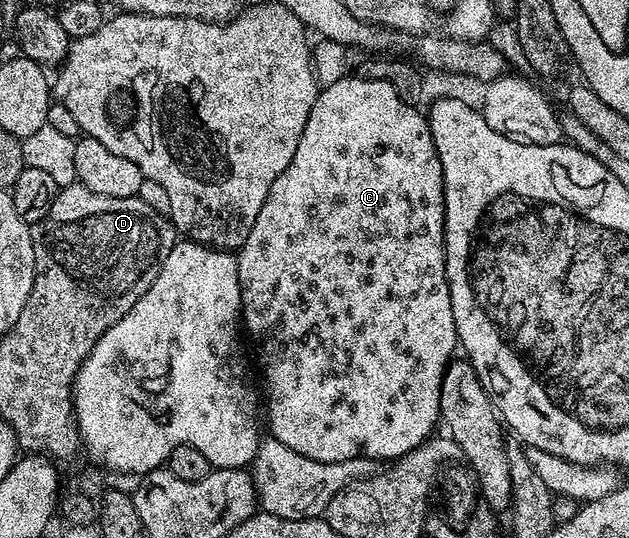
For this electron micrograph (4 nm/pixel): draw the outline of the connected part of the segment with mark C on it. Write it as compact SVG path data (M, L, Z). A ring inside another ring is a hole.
M356 73L323 88L316 96L314 109L310 109L306 129L302 129L290 165L286 165L278 181L270 185L270 193L266 193L266 201L262 209L258 209L254 229L250 229L250 237L240 246L236 264L242 327L247 338L248 335L252 338L252 347L260 362L260 375L264 378L262 391L266 396L266 427L272 430L269 431L271 438L282 441L282 445L294 449L294 453L302 453L302 457L323 463L341 463L347 459L395 461L435 432L432 430L436 423L438 427L441 422L442 377L457 354L458 340L444 260L442 161L438 149L434 149L434 137L425 112L419 106L402 101L394 85L375 77L359 79Z

